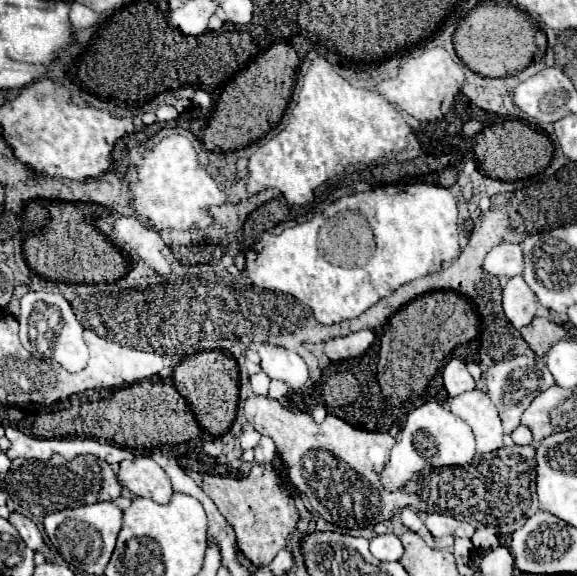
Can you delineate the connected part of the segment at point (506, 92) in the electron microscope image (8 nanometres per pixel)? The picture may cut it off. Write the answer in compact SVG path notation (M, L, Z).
M540 62L530 64L524 72L516 76L506 76L506 78L482 78L470 70L464 70L464 76L466 76L464 88L468 98L482 110L494 112L500 116L522 118L522 110L512 102L512 92L514 92L514 86L518 86L528 76L534 76L536 72L540 72Z

